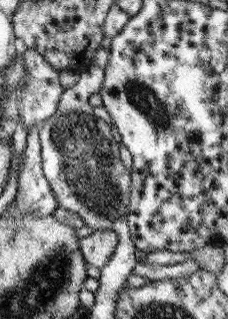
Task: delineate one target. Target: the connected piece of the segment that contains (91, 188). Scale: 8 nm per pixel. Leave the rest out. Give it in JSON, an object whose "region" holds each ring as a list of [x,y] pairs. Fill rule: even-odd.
{"region":[[[88,65],[84,72],[80,72],[76,84],[63,90],[56,111],[48,120],[41,122],[37,132],[42,176],[52,188],[52,195],[58,207],[77,214],[83,225],[89,226],[93,231],[110,229],[115,220],[120,220],[125,214],[127,216],[130,197],[131,169],[126,168],[119,159],[118,144],[112,137],[110,128],[99,118],[94,117],[93,108],[87,103],[91,94],[100,91],[102,80],[103,69]]]}

